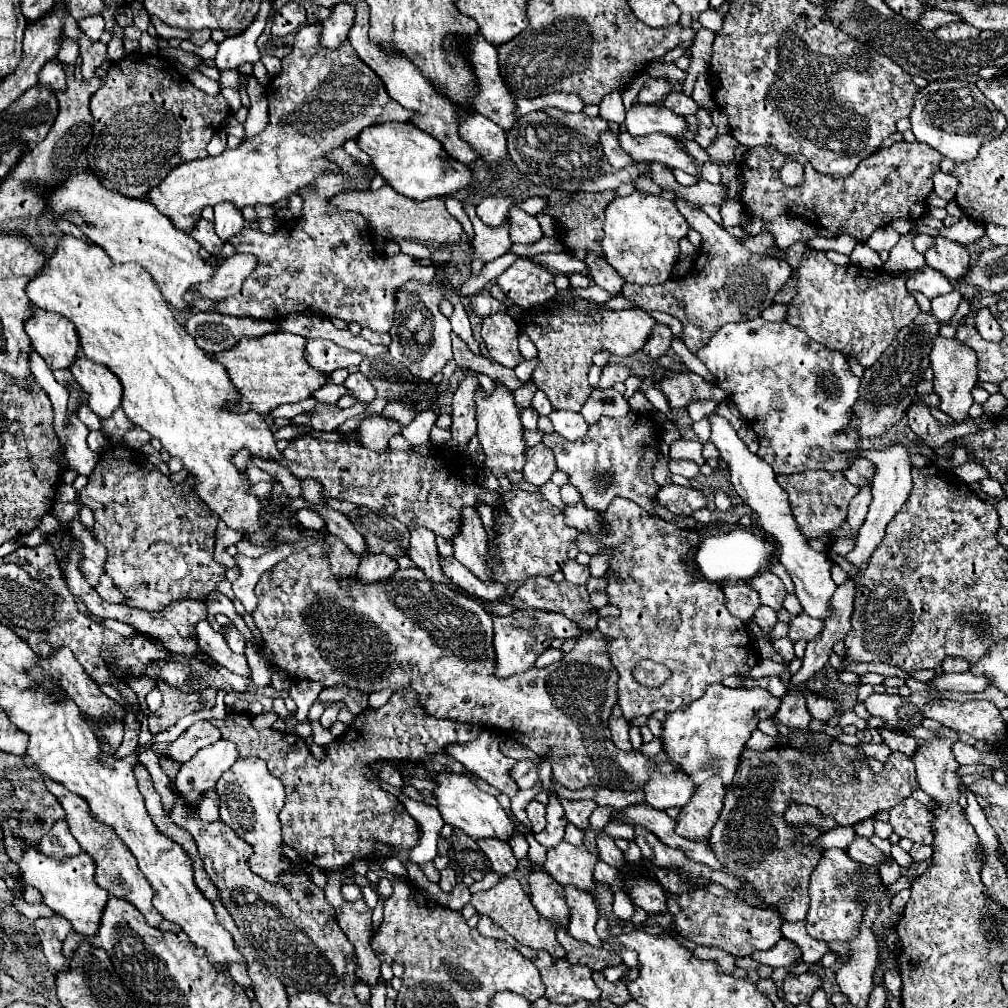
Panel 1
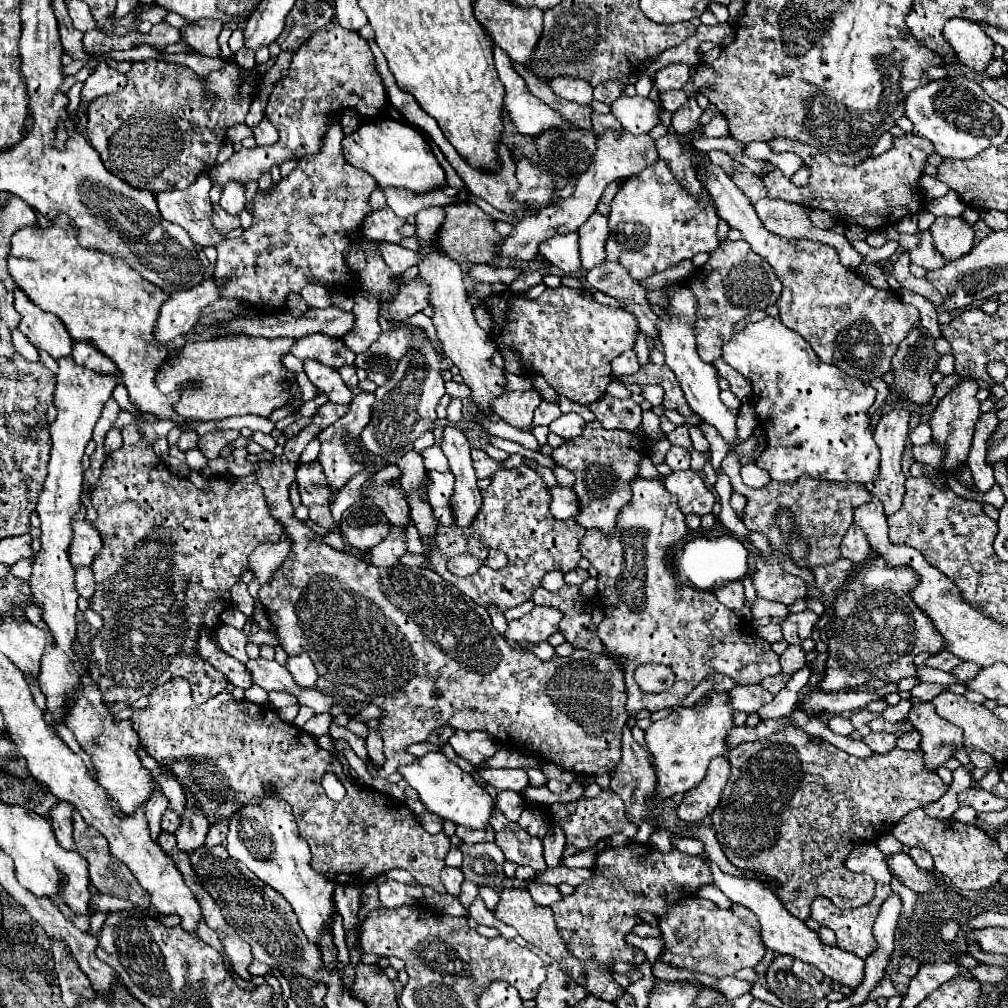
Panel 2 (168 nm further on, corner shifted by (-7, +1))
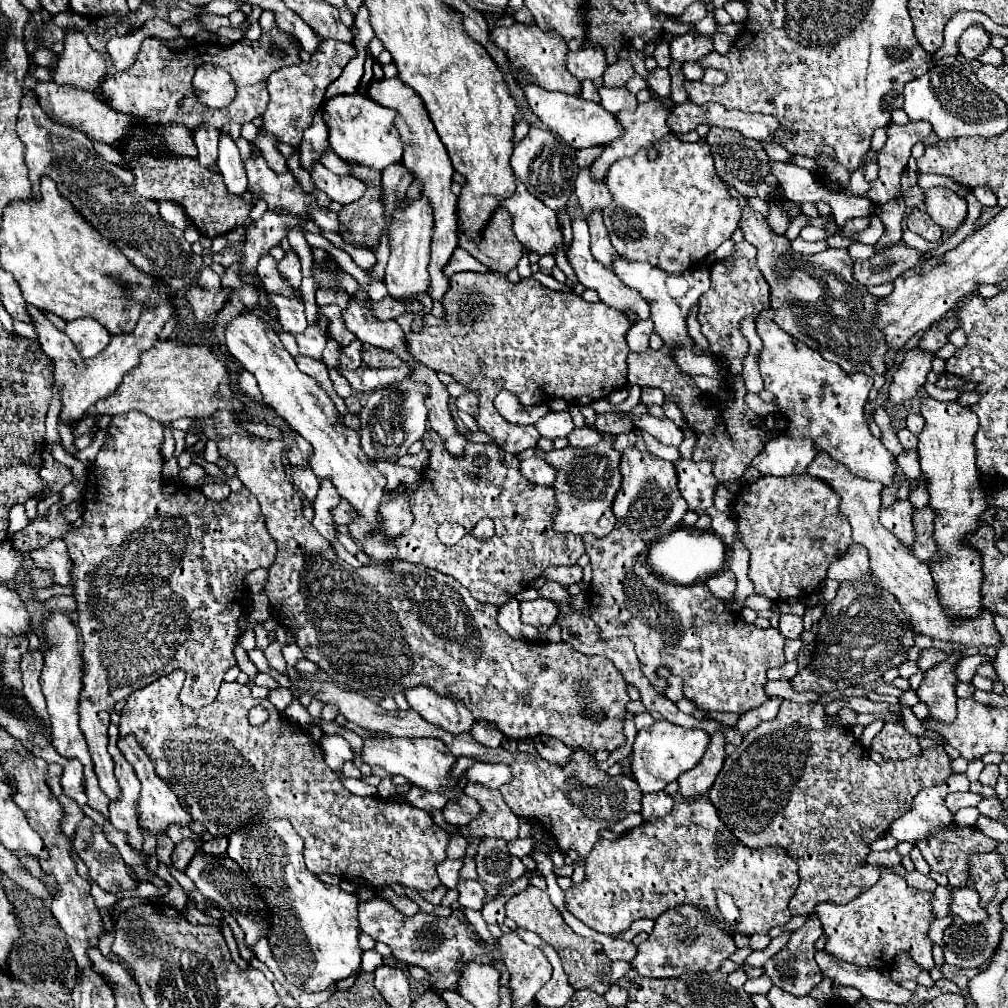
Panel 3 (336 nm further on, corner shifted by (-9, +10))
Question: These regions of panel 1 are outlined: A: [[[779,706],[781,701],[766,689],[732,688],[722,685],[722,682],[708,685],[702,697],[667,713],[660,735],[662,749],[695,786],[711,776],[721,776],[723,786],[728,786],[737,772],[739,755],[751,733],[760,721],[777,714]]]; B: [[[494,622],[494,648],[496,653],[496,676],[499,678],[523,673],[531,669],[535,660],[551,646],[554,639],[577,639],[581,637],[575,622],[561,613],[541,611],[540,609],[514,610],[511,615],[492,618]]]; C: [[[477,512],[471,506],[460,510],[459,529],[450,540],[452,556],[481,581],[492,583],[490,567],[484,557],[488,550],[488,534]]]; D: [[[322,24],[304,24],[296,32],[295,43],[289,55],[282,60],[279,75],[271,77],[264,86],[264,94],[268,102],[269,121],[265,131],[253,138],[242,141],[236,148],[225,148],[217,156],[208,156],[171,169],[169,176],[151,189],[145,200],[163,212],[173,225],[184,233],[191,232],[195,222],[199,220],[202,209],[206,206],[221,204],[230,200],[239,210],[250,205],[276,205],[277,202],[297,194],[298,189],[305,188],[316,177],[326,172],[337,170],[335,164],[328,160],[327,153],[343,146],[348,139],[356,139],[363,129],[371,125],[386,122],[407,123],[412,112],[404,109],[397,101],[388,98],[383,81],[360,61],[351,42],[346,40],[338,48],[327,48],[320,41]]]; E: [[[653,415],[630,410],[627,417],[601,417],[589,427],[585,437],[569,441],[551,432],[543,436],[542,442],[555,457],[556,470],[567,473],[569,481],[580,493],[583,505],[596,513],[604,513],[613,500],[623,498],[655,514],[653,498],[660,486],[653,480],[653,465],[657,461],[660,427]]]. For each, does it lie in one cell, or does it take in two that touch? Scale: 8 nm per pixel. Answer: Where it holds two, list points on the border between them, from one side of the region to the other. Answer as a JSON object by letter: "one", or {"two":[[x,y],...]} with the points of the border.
{"A":"one","B":"one","C":"one","D":"one","E":"one"}

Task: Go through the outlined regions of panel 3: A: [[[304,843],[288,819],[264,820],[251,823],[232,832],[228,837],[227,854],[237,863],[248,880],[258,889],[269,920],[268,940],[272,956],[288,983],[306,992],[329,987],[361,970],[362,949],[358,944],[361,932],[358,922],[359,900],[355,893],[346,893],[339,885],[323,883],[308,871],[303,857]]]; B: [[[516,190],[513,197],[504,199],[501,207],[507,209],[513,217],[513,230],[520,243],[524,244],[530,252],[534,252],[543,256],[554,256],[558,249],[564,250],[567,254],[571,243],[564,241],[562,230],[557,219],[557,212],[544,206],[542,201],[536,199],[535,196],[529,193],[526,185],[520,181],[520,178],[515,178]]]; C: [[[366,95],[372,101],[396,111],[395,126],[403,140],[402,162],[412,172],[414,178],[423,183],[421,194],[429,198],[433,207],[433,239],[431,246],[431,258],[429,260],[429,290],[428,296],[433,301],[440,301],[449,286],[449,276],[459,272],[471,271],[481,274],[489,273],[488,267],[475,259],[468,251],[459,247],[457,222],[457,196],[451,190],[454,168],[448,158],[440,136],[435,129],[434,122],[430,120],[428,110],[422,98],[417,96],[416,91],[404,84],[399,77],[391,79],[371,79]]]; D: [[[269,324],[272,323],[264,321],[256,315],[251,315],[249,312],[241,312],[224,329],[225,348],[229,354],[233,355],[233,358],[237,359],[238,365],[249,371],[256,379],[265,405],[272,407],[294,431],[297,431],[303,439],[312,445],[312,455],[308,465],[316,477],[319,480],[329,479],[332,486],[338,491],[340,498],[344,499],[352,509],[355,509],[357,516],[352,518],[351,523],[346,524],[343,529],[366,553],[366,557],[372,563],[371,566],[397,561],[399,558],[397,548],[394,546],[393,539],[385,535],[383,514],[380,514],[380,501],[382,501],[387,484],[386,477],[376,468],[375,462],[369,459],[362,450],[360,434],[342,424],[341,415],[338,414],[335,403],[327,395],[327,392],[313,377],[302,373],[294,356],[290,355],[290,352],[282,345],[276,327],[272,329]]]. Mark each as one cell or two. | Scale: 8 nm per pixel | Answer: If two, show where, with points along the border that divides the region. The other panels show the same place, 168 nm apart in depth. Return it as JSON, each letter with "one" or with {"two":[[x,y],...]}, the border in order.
{"A":"one","B":"one","C":{"two":[[458,245],[452,251],[449,260],[442,269],[448,276]]},"D":"one"}

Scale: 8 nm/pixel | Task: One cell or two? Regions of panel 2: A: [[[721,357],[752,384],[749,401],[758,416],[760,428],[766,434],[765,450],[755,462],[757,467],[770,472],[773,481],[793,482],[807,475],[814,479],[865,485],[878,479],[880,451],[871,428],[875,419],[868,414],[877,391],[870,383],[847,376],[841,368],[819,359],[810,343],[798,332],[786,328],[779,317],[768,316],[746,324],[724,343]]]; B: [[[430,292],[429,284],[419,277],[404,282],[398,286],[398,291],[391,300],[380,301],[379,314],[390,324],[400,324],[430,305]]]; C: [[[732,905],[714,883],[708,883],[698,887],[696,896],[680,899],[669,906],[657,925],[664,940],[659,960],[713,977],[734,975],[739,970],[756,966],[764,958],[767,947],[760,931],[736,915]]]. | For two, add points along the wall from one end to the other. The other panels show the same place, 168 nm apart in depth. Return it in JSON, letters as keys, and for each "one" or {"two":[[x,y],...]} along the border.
{"A":"one","B":"one","C":{"two":[[696,895],[711,899],[722,907],[730,908]]}}

